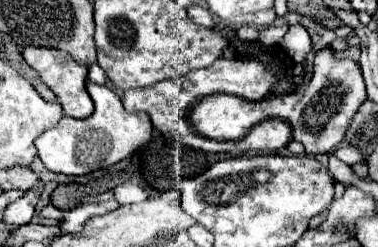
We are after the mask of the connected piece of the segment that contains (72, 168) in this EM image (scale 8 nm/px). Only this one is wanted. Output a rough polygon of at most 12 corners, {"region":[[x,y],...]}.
{"region":[[87,83],[95,111],[37,137],[49,171],[85,175],[151,139],[147,113],[127,113]]}

